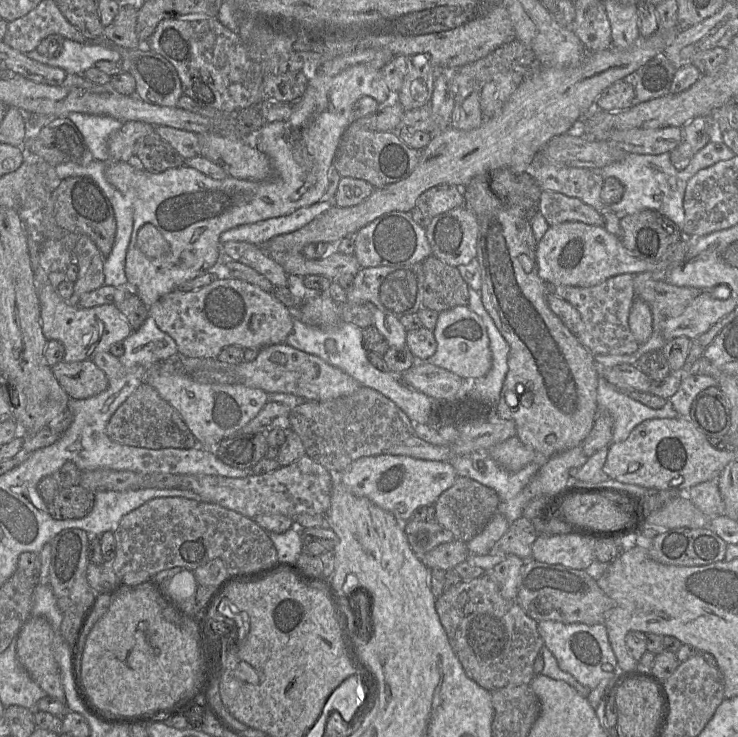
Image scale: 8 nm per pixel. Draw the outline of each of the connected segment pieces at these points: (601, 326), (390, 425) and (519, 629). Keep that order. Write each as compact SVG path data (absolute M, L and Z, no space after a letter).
M616 275L591 287L549 285L549 293L569 302L578 310L582 319L582 333L576 335L593 355L632 354L640 346L628 324L630 309L636 299L634 275Z
M370 387L326 401L305 401L289 412L290 428L301 438L306 455L331 473L343 472L361 457L383 454L388 448L414 435L413 423L389 398Z
M489 573L445 591L436 598L435 609L455 655L471 680L488 691L530 684L535 676L534 661L544 647L538 622L527 616L516 601L503 598Z

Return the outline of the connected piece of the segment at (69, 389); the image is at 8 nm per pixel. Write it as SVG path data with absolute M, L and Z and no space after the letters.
M64 360L51 367L55 378L72 399L85 399L104 391L109 384L107 375L92 361L68 363Z

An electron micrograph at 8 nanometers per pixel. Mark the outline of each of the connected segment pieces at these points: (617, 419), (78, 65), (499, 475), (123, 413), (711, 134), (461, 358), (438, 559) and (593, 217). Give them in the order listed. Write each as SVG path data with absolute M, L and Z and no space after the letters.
M599 376L597 403L600 410L607 411L613 418L611 443L626 440L631 431L645 420L679 417L669 402L662 408L653 409L632 399Z
M65 39L62 44L62 50L60 54L56 57L50 58L41 55L36 50L24 54L40 63L64 69L68 73L76 73L83 75L86 70L94 67L98 61L119 61L121 59L121 53L119 48L124 47L114 47L106 43L105 41L86 41L84 43L80 43L73 40Z
M478 451L469 455L459 455L450 459L458 477L472 479L490 489L499 496L501 502L508 502L517 496L525 486L532 480L539 469L549 460L549 457L536 456L527 466L517 472L509 472L498 465L486 451Z
M142 384L116 410L111 417L106 433L117 443L147 449L192 449L198 442L178 411L166 402L150 385Z
M711 115L699 116L681 129L682 141L670 153L670 160L678 170L683 170L694 155L710 141L721 140L718 123Z
M455 306L439 312L433 329L437 349L427 361L453 372L463 379L485 376L492 367L489 337L483 320L468 306Z
M453 540L440 544L420 559L428 569L447 571L453 570L455 566L465 562L469 555L466 543Z
M542 191L540 195L540 213L550 227L565 222L578 221L592 226L602 226L602 213L581 200L553 191Z

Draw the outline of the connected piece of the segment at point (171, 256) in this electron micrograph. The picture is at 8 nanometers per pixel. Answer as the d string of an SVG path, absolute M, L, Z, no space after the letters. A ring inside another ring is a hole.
M357 64L331 76L317 73L310 75L306 90L297 100L291 114L279 121L265 122L255 134L255 148L269 157L273 167L273 175L263 181L230 176L213 179L184 164L164 172L149 173L130 163L110 162L104 173L106 180L133 205L133 230L125 259L127 286L150 307L184 282L206 273L222 259L220 235L224 231L242 224L283 216L322 200L339 140L354 121L354 103L363 96L375 99L380 105L391 102L393 94L383 81L380 69ZM145 224L153 225L168 243L168 252L158 258L148 258L136 246L137 234Z

